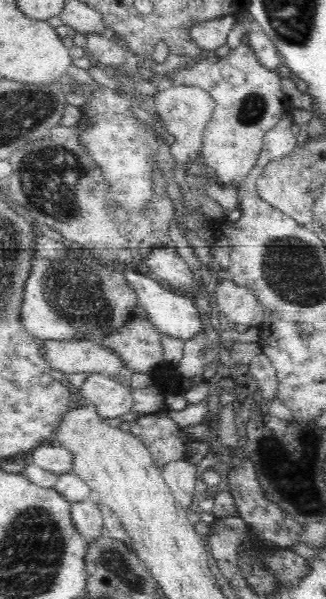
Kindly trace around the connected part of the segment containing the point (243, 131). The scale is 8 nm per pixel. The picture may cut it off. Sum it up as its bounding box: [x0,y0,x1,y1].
[173,45,289,188]

